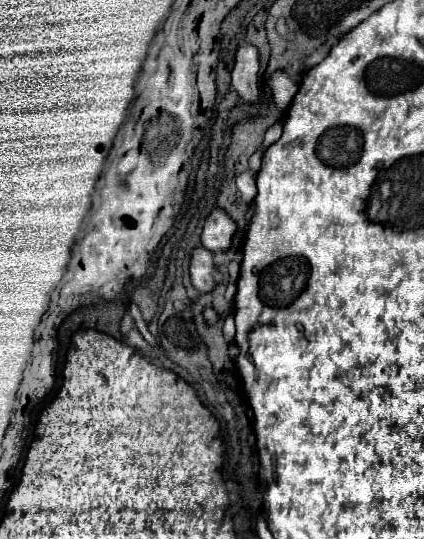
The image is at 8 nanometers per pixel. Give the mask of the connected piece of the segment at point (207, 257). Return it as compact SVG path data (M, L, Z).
M199 247L193 253L191 259L191 283L199 293L211 293L215 289L215 261L213 261L213 253Z

